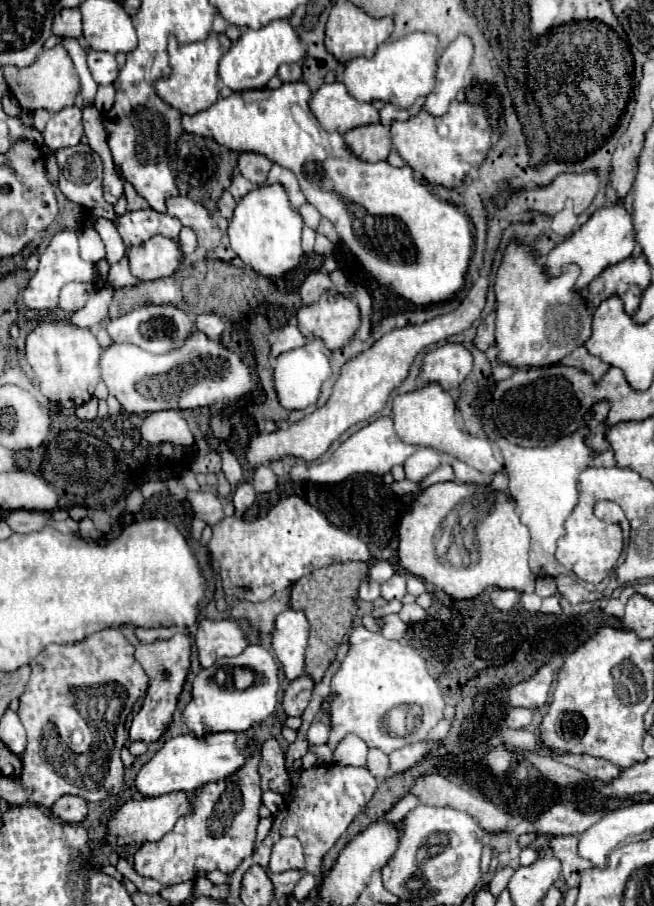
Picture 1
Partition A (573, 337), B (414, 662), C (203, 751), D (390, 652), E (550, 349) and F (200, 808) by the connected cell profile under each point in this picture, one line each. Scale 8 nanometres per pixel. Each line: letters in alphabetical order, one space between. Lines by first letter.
A E
B D
C
F

